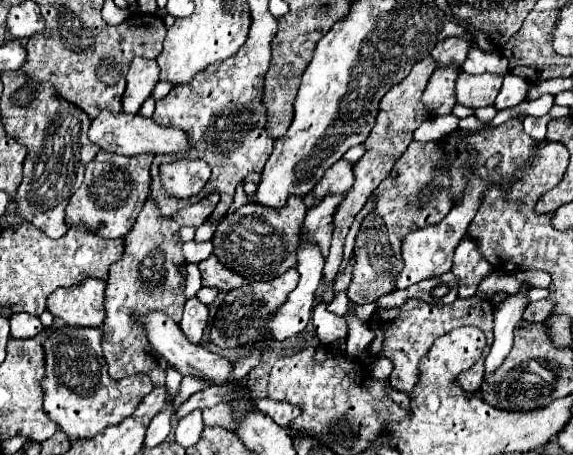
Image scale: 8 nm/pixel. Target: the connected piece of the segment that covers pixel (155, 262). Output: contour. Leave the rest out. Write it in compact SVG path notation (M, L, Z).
M211 193L205 199L181 209L175 213L175 219L161 219L155 203L151 199L145 201L143 211L139 213L135 227L125 237L125 253L119 263L109 267L109 279L105 289L105 311L107 317L103 321L103 357L109 367L109 377L119 381L123 377L145 373L155 387L165 385L165 369L167 361L151 347L145 327L137 321L147 317L153 311L161 311L173 321L181 321L183 305L185 305L185 257L181 253L181 243L175 233L185 225L203 225L207 217L213 213L219 201L219 193Z

